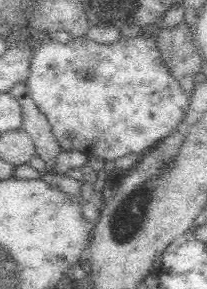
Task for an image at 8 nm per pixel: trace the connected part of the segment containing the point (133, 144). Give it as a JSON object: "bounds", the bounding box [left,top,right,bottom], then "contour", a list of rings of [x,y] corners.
{"bounds":[26,34,190,165],"contour":[[[153,34],[123,35],[117,42],[104,45],[93,42],[87,36],[74,37],[68,43],[53,38],[37,40],[26,83],[35,104],[48,118],[61,151],[77,150],[84,155],[103,158],[111,165],[116,158],[128,154],[142,155],[179,126],[189,110],[190,98],[161,63],[154,39]]]}

